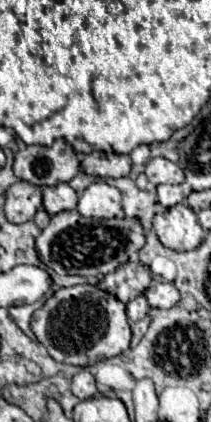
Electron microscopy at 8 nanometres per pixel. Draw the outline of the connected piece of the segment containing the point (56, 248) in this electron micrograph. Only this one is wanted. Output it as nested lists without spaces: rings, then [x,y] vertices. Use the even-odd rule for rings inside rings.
[[[62,211],[52,215],[50,225],[38,235],[36,251],[40,261],[46,267],[54,269],[58,275],[100,277],[134,259],[144,243],[146,237],[142,233],[142,223],[138,221],[138,217],[92,219],[82,217],[78,211]]]

